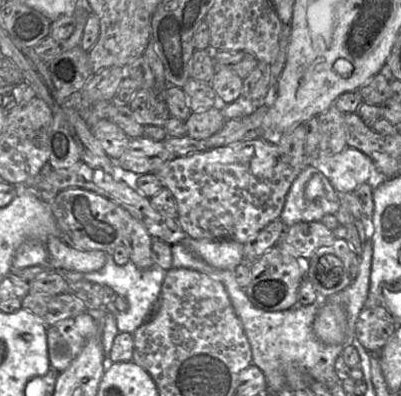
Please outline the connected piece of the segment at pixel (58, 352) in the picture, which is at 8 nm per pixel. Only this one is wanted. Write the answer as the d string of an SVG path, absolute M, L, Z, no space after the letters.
M88 312L48 327L47 345L51 368L58 373L65 371L87 342L99 333L99 321Z

